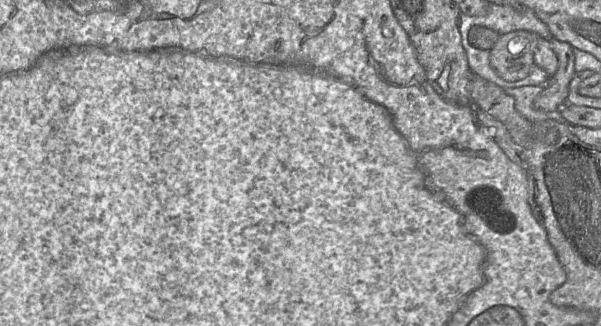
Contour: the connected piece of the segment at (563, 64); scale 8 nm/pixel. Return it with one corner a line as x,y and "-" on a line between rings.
552,37
550,43
558,57
558,69
534,101
536,109
547,112
557,111
566,103
569,84
576,73
574,47

